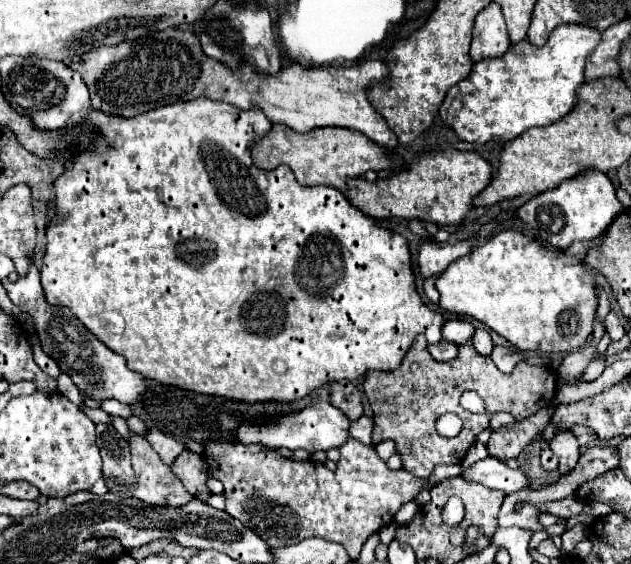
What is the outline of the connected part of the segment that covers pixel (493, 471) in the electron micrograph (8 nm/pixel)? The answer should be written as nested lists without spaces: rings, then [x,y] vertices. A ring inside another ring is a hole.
[[[491,456],[485,460],[479,460],[471,466],[463,466],[461,476],[471,482],[483,484],[491,490],[501,490],[505,494],[511,494],[511,492],[517,492],[517,490],[529,486],[529,480],[525,478],[525,474],[519,468],[511,470],[501,460],[491,458]]]

